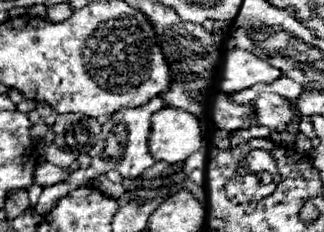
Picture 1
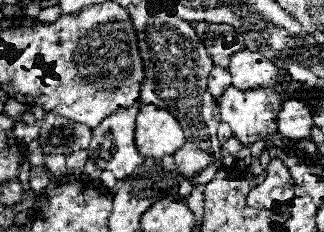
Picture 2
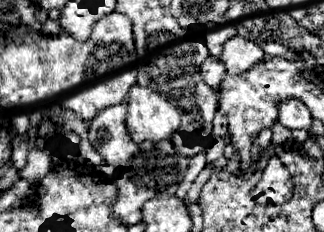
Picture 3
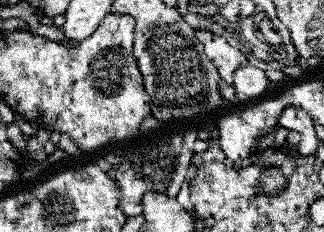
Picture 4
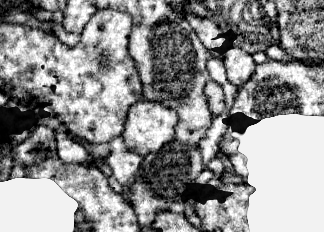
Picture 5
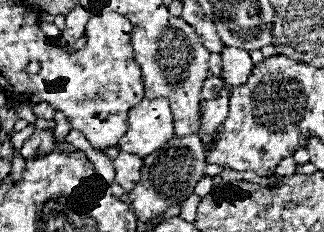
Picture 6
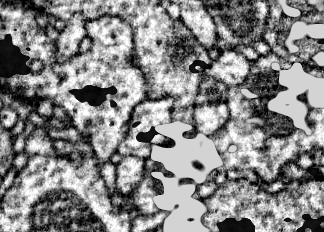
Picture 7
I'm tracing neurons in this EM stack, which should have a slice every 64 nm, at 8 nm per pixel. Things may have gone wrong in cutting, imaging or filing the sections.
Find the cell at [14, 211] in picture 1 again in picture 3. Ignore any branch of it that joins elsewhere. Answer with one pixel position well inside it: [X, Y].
[6, 177]

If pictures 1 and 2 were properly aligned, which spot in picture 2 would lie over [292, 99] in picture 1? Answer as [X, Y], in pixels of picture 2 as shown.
[304, 100]

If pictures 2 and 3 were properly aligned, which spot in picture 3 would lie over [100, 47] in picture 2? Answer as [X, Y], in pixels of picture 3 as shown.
[104, 60]

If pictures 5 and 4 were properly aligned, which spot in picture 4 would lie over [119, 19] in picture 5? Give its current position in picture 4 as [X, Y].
[123, 27]

